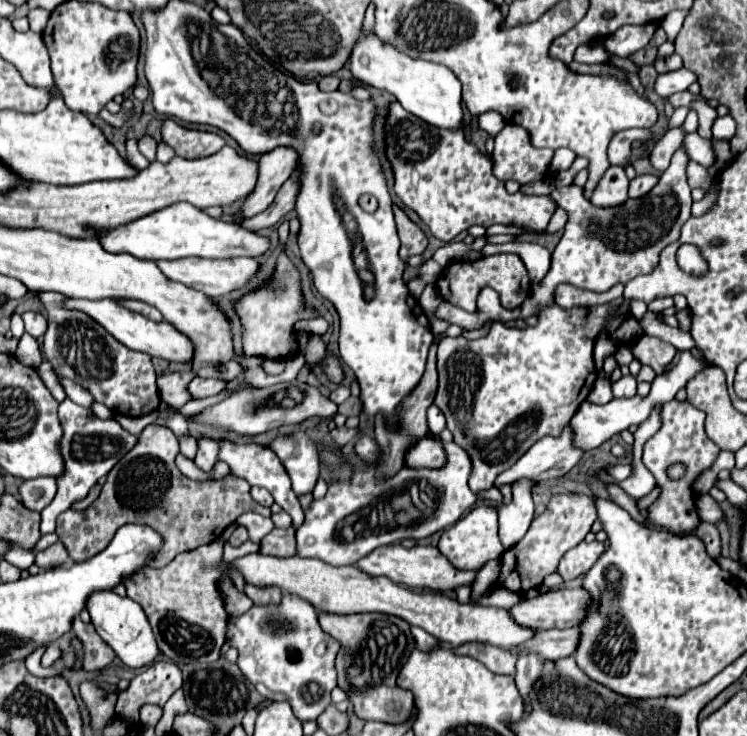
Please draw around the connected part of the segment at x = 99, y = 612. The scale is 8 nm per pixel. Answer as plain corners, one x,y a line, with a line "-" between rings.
96,592
88,598
86,608
92,616
92,624
96,626
96,632
102,636
104,642
110,644
110,648
118,654
118,658
126,666
144,668
144,666
152,664
152,660
160,654
158,644
154,640
154,634
150,630
150,622
144,614
142,606
138,606
134,600
120,598
114,592

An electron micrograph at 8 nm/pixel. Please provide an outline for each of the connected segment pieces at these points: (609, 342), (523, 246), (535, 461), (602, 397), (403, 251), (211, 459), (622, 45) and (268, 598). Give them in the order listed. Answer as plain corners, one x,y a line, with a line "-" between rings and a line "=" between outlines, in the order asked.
606,338
606,340
598,340
594,345
594,362
596,369
601,371
603,369
604,358
608,354
614,354
618,348
618,342
614,342
612,338
=
510,242
510,244
486,244
482,248
482,256
492,256
498,252
514,252
522,258
528,276
532,282
540,282
550,270
550,252
540,244
530,242
=
564,426
558,438
546,434
546,438
540,438
534,446
530,446
530,450
512,468
496,478
496,486
512,484
520,478
532,478
540,482
566,476
582,458
582,450
574,450
570,438
570,426
=
599,376
596,384
594,384
594,390
588,394
588,400
594,402
594,404
606,404
606,402
610,402
612,398
610,398
610,388
608,387
611,387
610,382
=
394,206
394,214
396,214
396,226
398,226
398,234
400,234
400,258
402,262
406,262
410,256
416,256
416,254
422,254
428,240
424,236
424,232
410,222
410,218
=
200,436
198,438
198,452
194,462
202,468
202,470
210,470
218,460
218,444
214,440
210,440
208,436
=
656,24
650,26
622,26
614,34
604,40
604,50
614,56
632,56
636,50
644,48
652,34
656,32
=
246,586
246,596
256,604
256,606
266,606
266,604
278,604
282,600
280,590
276,588
254,588
254,586

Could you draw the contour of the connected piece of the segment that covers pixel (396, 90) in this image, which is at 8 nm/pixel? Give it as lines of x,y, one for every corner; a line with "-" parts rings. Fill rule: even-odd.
374,34
360,36
350,54
350,70
354,78
390,92
410,114
444,130
458,130
464,126
462,114
462,86
452,70
426,60
414,60
396,48
382,44

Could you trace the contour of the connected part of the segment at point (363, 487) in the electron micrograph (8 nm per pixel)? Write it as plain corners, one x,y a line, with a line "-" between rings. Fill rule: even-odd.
444,442
444,448
446,448
448,464
440,470
402,468
390,480
376,480
374,470
364,468
362,472
356,472
350,482
332,484
328,488
328,494
322,500
314,500
312,506
308,508
306,520
296,532
296,542
298,542
296,554
318,558
322,562
330,562
332,566
346,564
344,560
352,560
352,564
356,564
358,558
364,558
366,554
370,554
370,550
376,550
378,546
394,544
404,538
426,538
438,530
444,530
446,526
452,526
462,516
462,512
476,502
476,494
468,490
468,476
472,470
472,462
466,450
462,450
454,442

